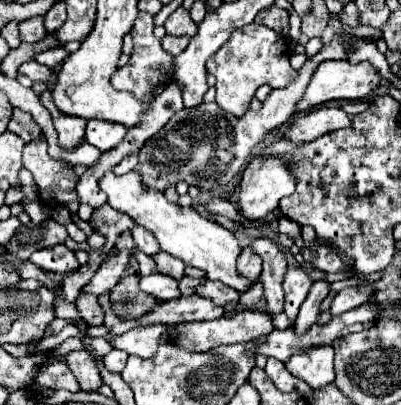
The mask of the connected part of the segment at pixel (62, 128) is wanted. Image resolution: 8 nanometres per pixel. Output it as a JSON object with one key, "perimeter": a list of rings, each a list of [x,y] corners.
{"perimeter":[[[46,90],[40,94],[42,104],[50,110],[52,120],[54,120],[54,128],[60,134],[60,146],[64,148],[72,148],[76,144],[82,142],[84,138],[84,130],[86,130],[86,120],[78,118],[78,116],[66,116],[64,112],[60,112],[54,104],[52,104],[52,92]]]}

